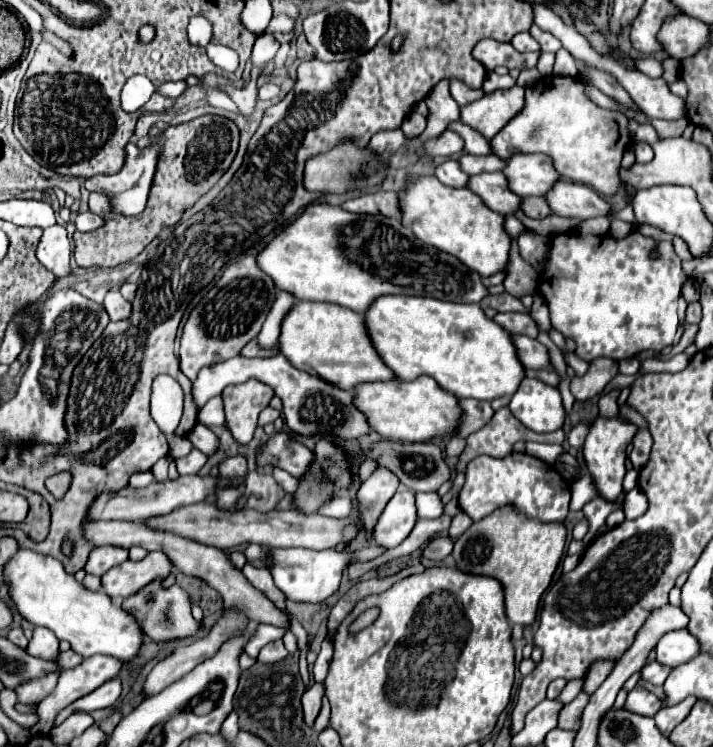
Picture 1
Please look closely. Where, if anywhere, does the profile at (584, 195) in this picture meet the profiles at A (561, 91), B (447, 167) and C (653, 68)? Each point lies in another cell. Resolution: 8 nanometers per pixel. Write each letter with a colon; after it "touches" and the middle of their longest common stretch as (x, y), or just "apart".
A: touches (582, 184)
B: apart
C: apart

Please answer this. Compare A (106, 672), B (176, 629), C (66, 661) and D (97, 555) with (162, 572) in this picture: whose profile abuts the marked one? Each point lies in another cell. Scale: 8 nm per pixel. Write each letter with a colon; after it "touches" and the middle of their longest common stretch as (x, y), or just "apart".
A: apart
B: touches (141, 588)
C: apart
D: touches (113, 566)

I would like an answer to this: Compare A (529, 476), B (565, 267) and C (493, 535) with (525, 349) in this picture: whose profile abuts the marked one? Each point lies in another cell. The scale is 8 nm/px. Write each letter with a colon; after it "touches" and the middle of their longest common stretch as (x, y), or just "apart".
A: apart
B: apart
C: apart

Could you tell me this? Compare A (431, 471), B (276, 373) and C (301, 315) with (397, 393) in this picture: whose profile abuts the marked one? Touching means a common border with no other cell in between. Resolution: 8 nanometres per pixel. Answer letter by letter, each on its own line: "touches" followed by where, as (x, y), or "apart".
A: touches (406, 441)
B: touches (360, 411)
C: touches (370, 381)

